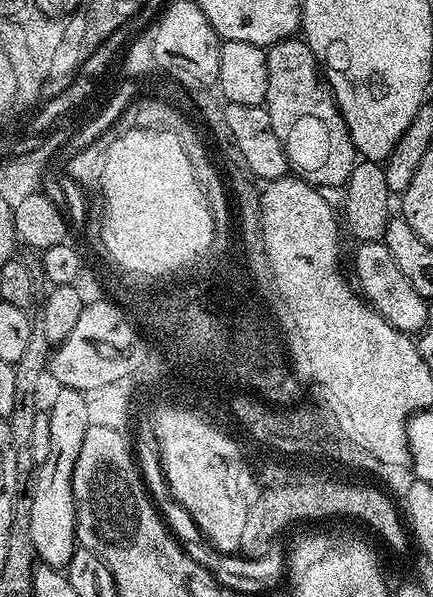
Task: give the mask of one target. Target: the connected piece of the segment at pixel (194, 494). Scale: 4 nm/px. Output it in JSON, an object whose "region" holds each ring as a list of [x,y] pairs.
{"region":[[[168,404],[168,407],[159,407],[156,411],[156,438],[159,444],[159,454],[161,456],[161,466],[163,468],[166,482],[171,490],[173,498],[182,505],[193,518],[194,525],[201,533],[201,537],[208,542],[215,550],[226,553],[228,555],[239,555],[245,557],[249,552],[256,552],[258,548],[264,546],[264,542],[270,538],[270,536],[262,536],[262,540],[254,540],[254,544],[246,544],[246,548],[234,548],[234,544],[238,544],[238,536],[242,536],[242,524],[246,524],[246,512],[250,512],[250,500],[254,500],[254,482],[252,478],[248,478],[248,472],[244,466],[240,466],[240,456],[238,456],[238,450],[234,448],[237,443],[237,439],[231,438],[208,421],[204,420],[201,413],[188,411],[188,409],[181,407],[177,404]]]}

